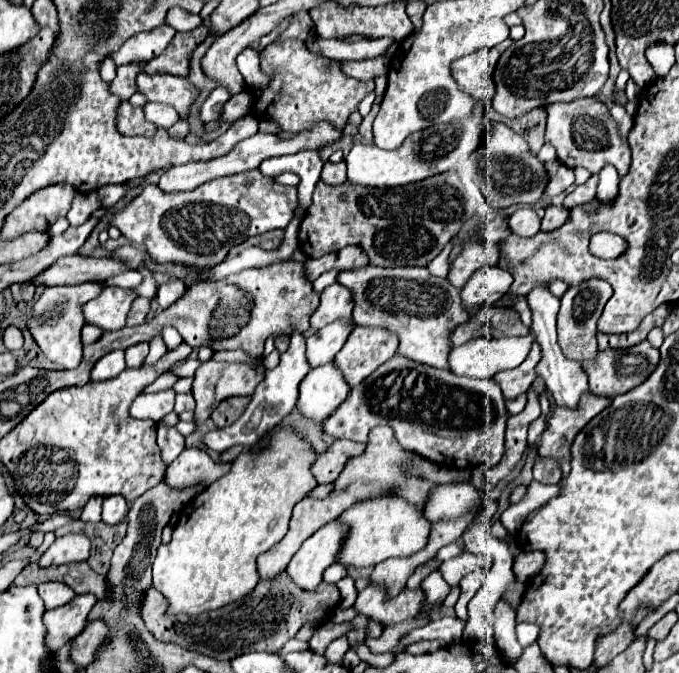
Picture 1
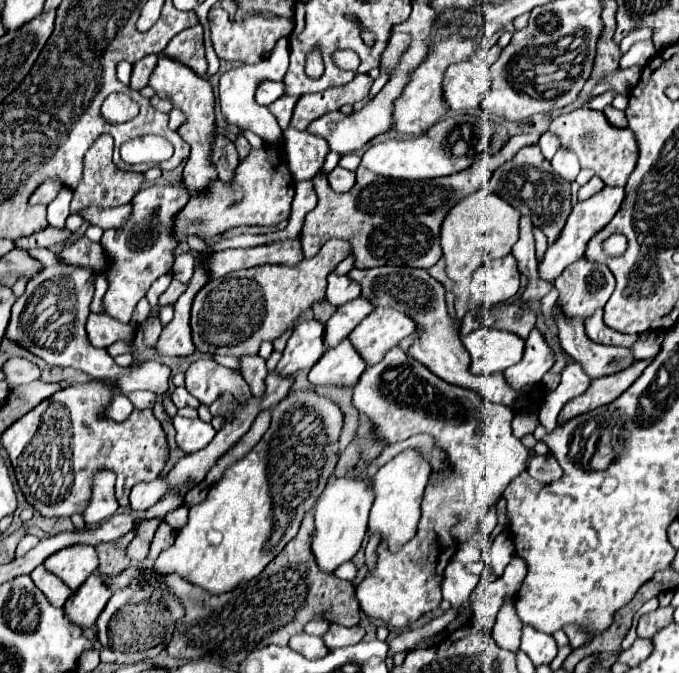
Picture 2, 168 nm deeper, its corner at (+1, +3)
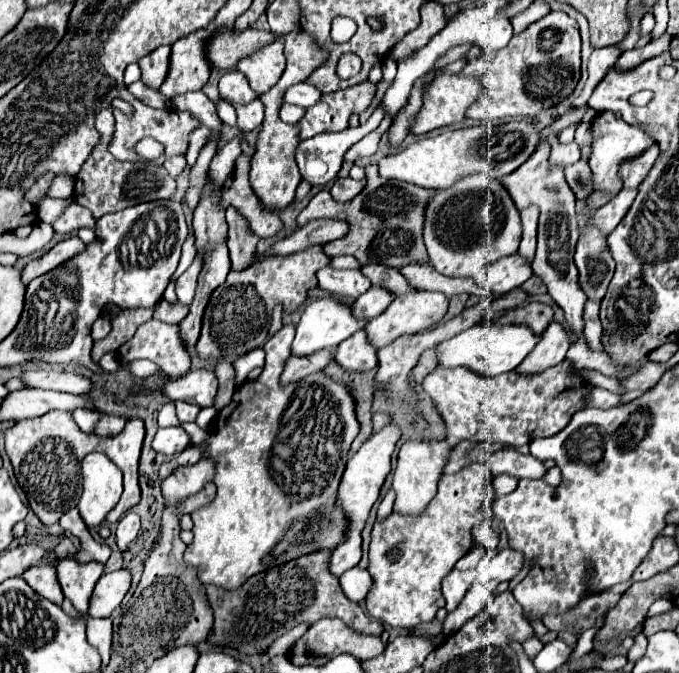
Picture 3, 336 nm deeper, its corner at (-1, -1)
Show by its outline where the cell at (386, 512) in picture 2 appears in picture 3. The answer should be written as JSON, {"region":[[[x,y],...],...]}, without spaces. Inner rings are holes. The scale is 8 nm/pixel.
{"region":[[[406,441],[398,453],[398,465],[394,469],[394,483],[392,489],[396,493],[392,513],[412,515],[418,517],[424,513],[426,505],[436,493],[438,477],[442,475],[442,467],[448,457],[448,443],[446,441]]]}

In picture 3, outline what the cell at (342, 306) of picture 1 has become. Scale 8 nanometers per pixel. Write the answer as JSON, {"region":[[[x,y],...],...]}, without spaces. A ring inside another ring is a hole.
{"region":[[[324,267],[318,271],[318,285],[332,295],[356,299],[370,289],[370,279],[360,271],[338,271],[332,267]]]}

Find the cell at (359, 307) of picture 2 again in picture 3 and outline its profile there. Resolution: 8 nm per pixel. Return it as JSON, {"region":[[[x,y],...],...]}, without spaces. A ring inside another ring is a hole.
{"region":[[[370,289],[370,291],[366,291],[364,295],[360,295],[354,303],[352,303],[352,315],[356,317],[356,319],[366,319],[366,321],[370,321],[370,319],[374,319],[374,317],[378,317],[388,305],[390,305],[390,301],[392,301],[394,297],[390,297],[390,293],[386,293],[386,289]]]}

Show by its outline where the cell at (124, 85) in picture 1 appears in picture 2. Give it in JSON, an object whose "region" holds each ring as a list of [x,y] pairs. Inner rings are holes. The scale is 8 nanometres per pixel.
{"region":[[[146,55],[146,57],[142,57],[140,61],[134,63],[132,79],[130,79],[130,87],[132,87],[132,89],[140,91],[142,87],[148,85],[148,77],[150,77],[150,73],[152,73],[154,67],[156,67],[156,59],[158,59],[156,55]]]}

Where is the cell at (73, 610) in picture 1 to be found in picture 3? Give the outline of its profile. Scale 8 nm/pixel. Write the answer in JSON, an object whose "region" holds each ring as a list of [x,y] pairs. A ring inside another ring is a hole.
{"region":[[[124,569],[102,575],[94,587],[88,615],[90,617],[110,617],[112,611],[120,607],[128,587],[130,587],[130,573]]]}

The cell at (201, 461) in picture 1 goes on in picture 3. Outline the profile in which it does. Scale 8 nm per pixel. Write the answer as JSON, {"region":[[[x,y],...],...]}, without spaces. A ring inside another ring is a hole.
{"region":[[[128,511],[118,521],[118,527],[116,527],[116,543],[118,543],[120,551],[126,551],[126,547],[130,545],[130,541],[136,539],[138,529],[140,529],[140,515],[134,513],[134,511]]]}

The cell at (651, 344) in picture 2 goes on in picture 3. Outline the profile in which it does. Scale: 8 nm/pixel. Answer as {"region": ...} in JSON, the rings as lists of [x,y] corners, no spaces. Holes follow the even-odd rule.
{"region":[[[584,337],[574,341],[574,345],[568,349],[566,359],[570,359],[572,365],[578,369],[598,369],[606,377],[618,377],[618,365],[612,363],[610,355],[592,351]]]}

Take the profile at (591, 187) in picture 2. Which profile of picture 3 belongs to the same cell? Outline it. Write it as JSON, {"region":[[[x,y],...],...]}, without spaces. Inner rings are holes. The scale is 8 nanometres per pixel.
{"region":[[[612,111],[598,113],[592,121],[592,129],[594,129],[592,155],[590,155],[590,169],[592,169],[592,177],[594,177],[592,185],[596,191],[606,191],[614,197],[622,189],[622,181],[618,177],[618,165],[626,157],[634,157],[634,155],[642,153],[642,149],[650,147],[654,141],[650,141],[650,137],[646,137],[646,133],[642,133],[642,129],[618,119]]]}

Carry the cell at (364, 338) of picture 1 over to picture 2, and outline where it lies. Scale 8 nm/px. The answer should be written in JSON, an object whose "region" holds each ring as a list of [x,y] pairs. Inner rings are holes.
{"region":[[[374,309],[374,313],[368,315],[348,335],[348,339],[368,365],[376,365],[388,353],[388,349],[398,345],[416,329],[416,321],[398,309]]]}

